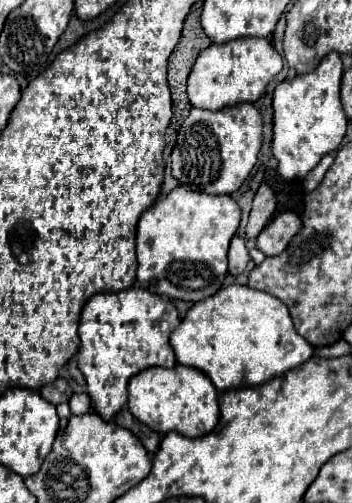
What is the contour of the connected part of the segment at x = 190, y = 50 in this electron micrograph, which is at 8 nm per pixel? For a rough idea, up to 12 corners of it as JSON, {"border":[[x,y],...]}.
{"border":[[182,36],[168,62],[174,110],[186,114],[186,78],[206,36]]}

